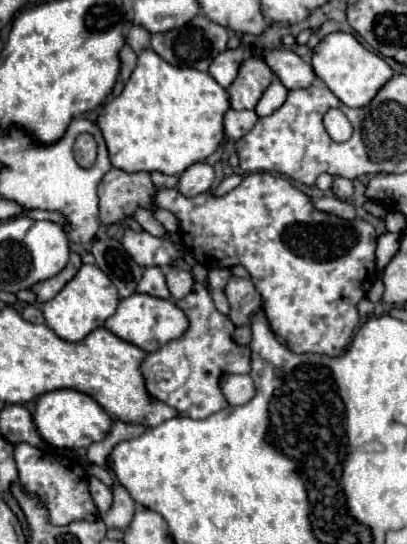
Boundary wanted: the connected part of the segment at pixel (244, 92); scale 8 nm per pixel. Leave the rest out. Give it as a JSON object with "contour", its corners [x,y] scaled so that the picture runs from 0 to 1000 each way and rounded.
{"contour":[[[609,107],[595,114],[580,147],[565,154],[560,173],[565,173],[565,195],[575,202],[619,202],[649,165],[668,151],[668,129],[654,121],[644,107]]]}

